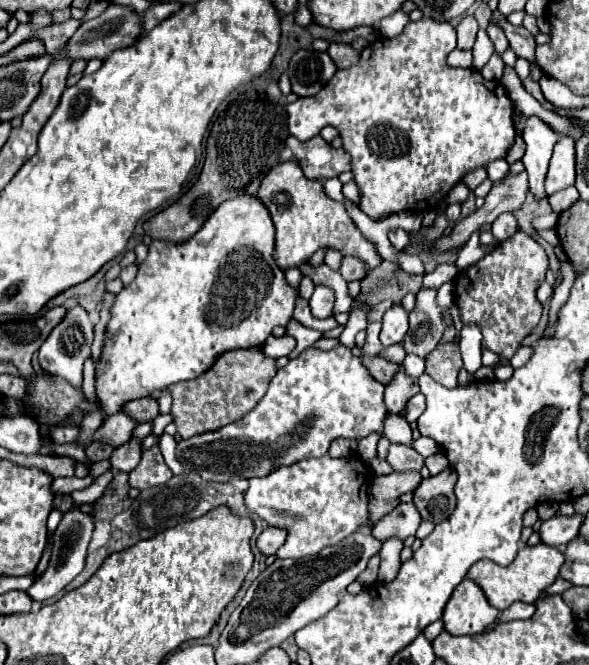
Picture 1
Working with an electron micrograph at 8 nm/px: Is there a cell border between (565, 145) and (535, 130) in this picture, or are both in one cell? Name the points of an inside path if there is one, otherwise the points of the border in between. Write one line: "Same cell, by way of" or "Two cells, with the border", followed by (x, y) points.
Two cells, with the border (548, 196), (548, 194), (546, 194), (545, 191), (546, 174), (553, 154), (554, 146), (556, 145), (556, 142), (561, 138), (561, 136)

